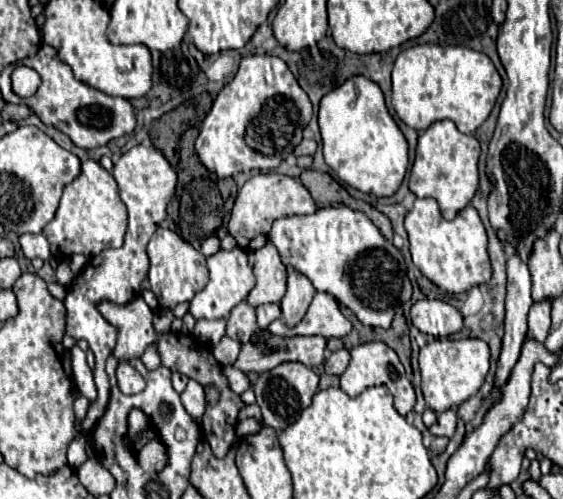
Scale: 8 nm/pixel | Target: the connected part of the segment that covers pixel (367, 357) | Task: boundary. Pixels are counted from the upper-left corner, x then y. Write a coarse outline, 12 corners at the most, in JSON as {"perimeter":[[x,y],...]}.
{"perimeter":[[381,341],[351,349],[341,389],[389,387],[395,409],[407,415],[415,391],[397,353]]}

